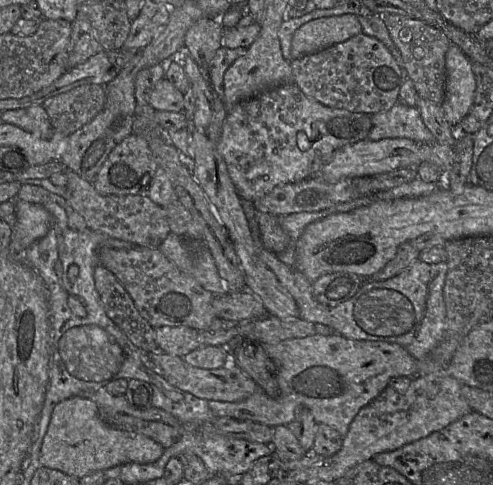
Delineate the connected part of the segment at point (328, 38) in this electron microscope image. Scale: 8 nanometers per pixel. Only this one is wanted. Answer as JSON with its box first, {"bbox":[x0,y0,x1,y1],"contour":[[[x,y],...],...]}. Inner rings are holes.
{"bbox":[291,14,361,58],"contour":[[[342,14],[313,19],[300,26],[291,42],[291,58],[301,58],[361,34],[359,17]]]}

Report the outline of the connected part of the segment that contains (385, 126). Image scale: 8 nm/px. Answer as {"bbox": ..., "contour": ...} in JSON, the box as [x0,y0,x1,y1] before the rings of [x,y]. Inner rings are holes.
{"bbox":[367,101,435,143],"contour":[[[397,101],[389,111],[371,114],[370,118],[371,129],[367,136],[369,140],[407,138],[422,143],[435,141],[416,106]]]}

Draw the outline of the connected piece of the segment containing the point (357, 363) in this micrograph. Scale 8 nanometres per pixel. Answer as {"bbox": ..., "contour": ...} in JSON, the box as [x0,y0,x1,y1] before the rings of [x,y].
{"bbox":[208,333,418,438],"contour":[[[338,333],[260,344],[275,364],[279,395],[272,398],[258,388],[239,402],[209,400],[208,405],[216,417],[250,420],[275,427],[288,425],[300,410],[306,408],[317,424],[323,423],[336,429],[343,438],[359,410],[380,395],[390,378],[414,377],[417,370],[418,360],[399,344],[355,340]]]}

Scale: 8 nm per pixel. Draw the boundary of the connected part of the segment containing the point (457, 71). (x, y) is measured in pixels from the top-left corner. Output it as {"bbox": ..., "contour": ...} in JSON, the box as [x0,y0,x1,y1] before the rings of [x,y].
{"bbox":[441,45,476,128],"contour":[[[451,45],[445,56],[445,98],[441,104],[447,121],[457,128],[468,113],[475,94],[476,82],[470,59],[455,45]]]}

